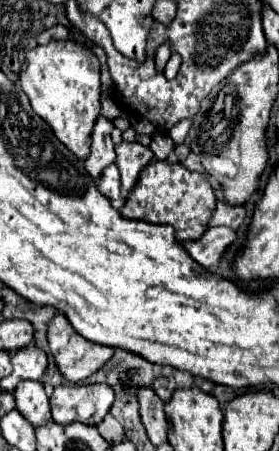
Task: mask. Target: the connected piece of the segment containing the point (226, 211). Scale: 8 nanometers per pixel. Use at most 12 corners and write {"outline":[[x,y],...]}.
{"outline":[[209,177],[217,207],[209,225],[239,229],[245,219],[243,207],[231,207],[223,201],[221,185]]}

